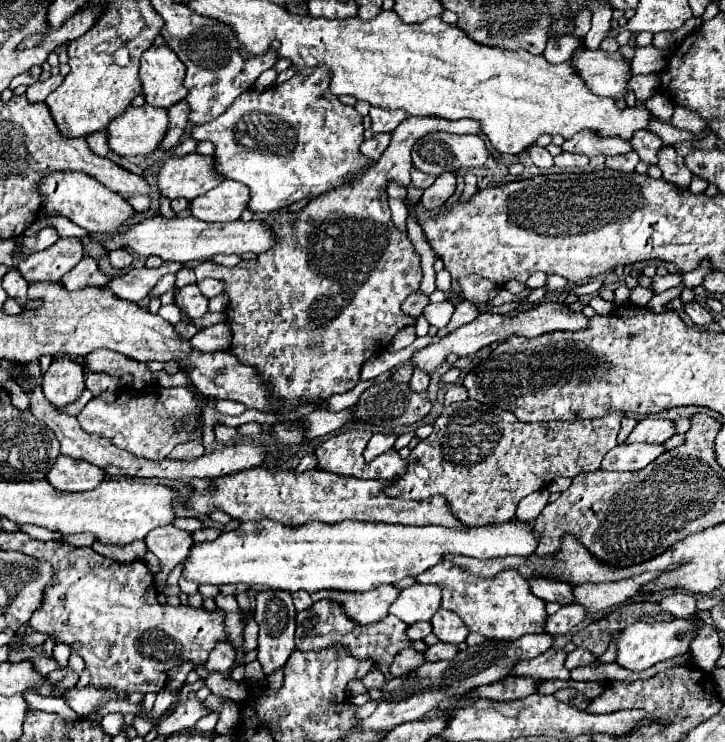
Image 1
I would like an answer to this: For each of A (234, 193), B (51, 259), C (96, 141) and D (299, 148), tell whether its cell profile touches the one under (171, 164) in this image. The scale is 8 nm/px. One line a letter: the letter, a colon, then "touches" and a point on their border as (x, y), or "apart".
A: touches (207, 191)
B: apart
C: apart
D: touches (216, 169)

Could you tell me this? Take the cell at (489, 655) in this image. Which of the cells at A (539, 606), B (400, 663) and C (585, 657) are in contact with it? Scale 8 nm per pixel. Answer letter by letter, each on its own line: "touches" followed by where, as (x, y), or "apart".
A: touches (517, 640)
B: touches (411, 672)
C: apart

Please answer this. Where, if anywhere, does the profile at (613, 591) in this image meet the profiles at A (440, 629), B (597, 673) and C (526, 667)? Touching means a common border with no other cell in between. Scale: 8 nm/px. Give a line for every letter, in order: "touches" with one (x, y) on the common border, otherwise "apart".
A: apart
B: apart
C: apart

